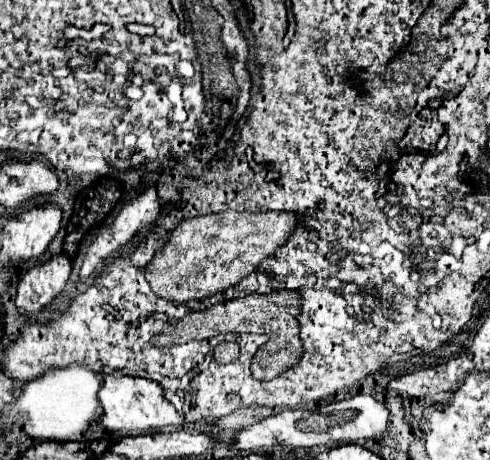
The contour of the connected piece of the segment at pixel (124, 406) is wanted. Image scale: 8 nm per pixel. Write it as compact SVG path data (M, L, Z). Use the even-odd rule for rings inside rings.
M102 373L104 385L100 389L100 403L102 403L102 423L108 430L128 435L141 434L169 425L178 425L184 421L181 414L174 409L174 405L164 397L164 387L158 381L146 377L130 377L130 375L116 375L116 373Z

